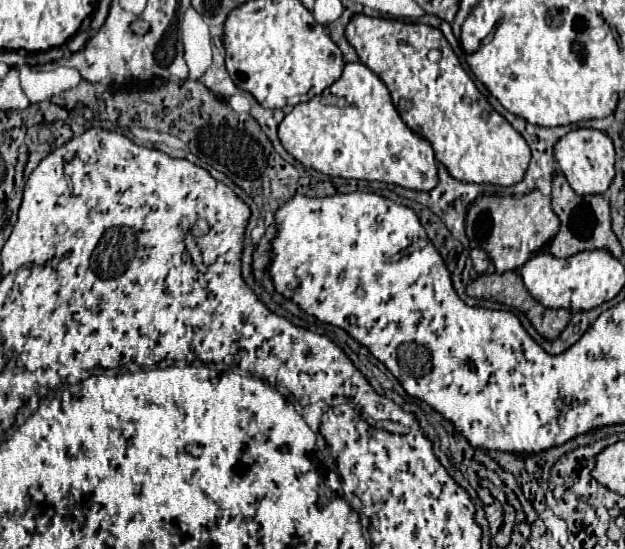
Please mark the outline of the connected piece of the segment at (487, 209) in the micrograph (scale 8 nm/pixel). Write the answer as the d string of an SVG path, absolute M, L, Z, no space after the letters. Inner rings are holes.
M538 189L522 197L482 195L474 199L466 213L466 235L472 247L484 249L496 265L496 273L520 269L534 253L542 249L558 233L560 221L550 207L550 197Z

